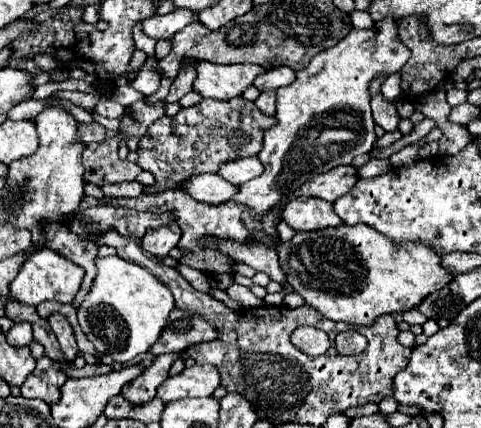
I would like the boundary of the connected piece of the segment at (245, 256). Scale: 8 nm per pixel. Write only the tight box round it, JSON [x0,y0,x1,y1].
[220,242,286,284]

